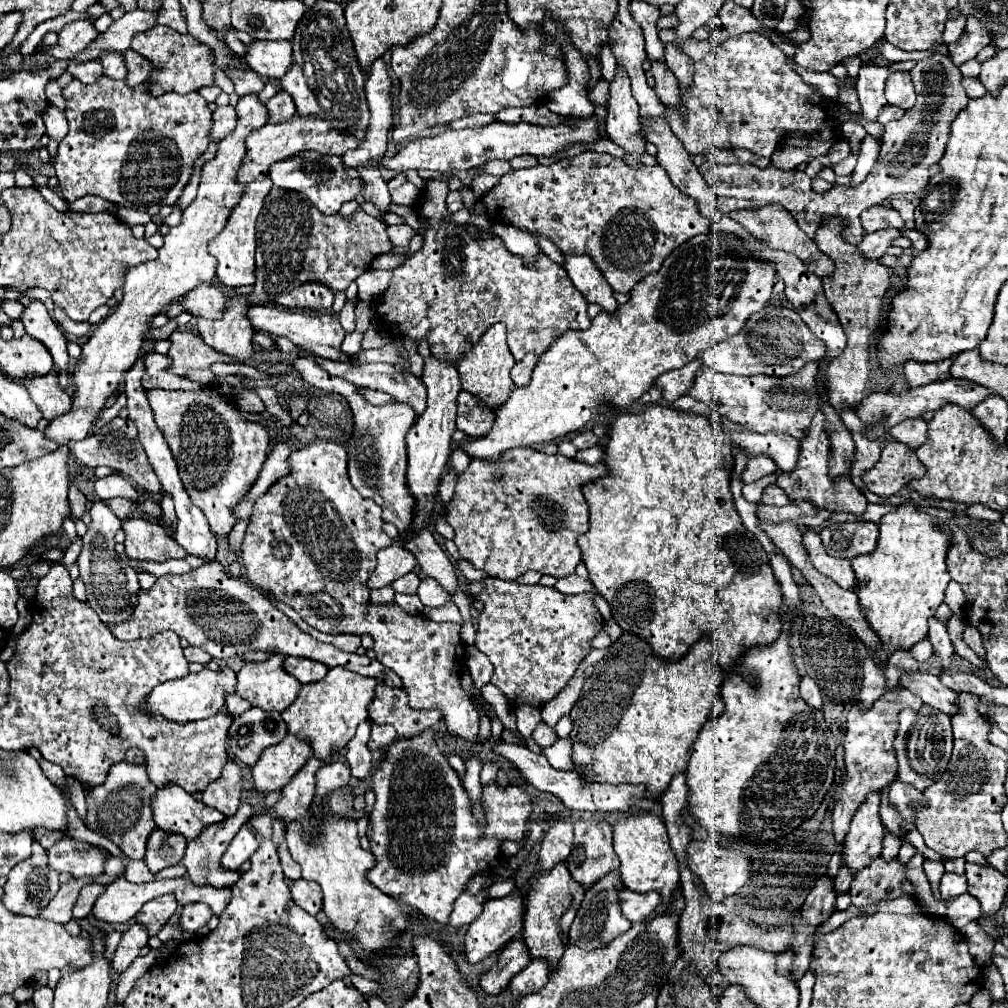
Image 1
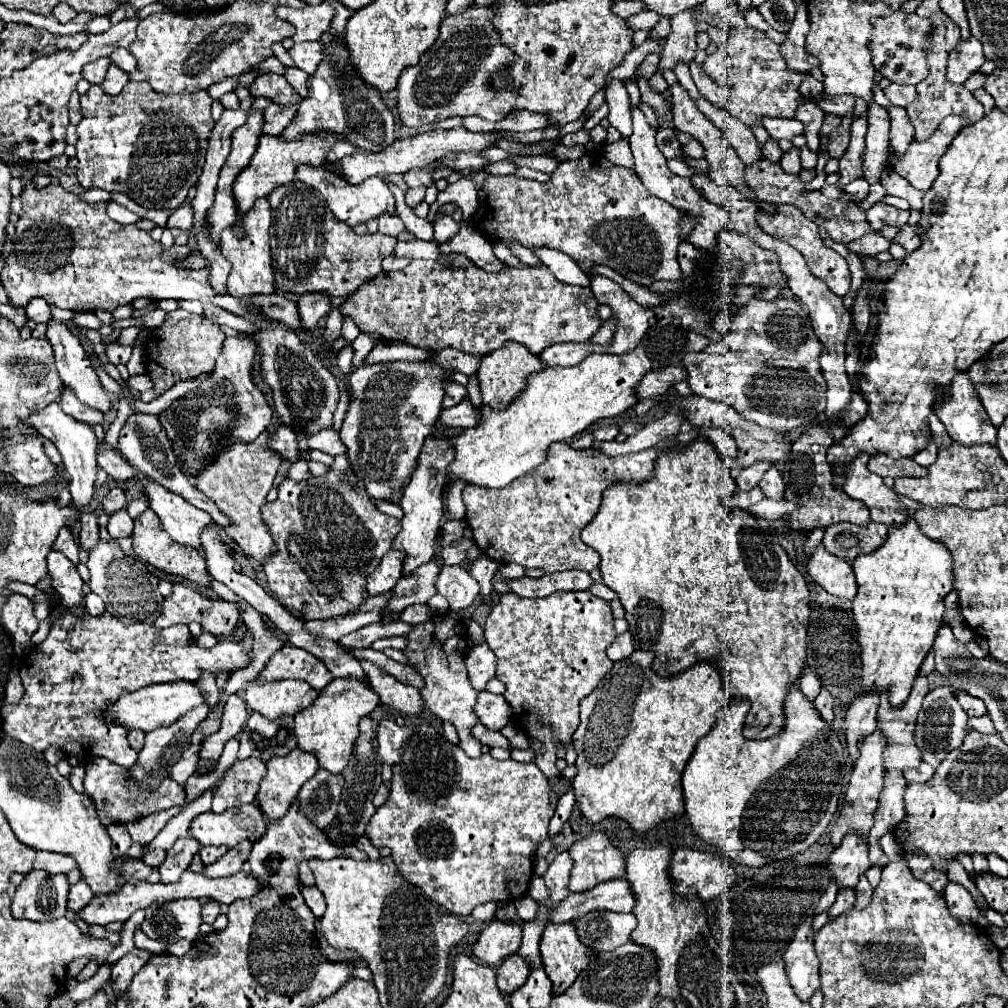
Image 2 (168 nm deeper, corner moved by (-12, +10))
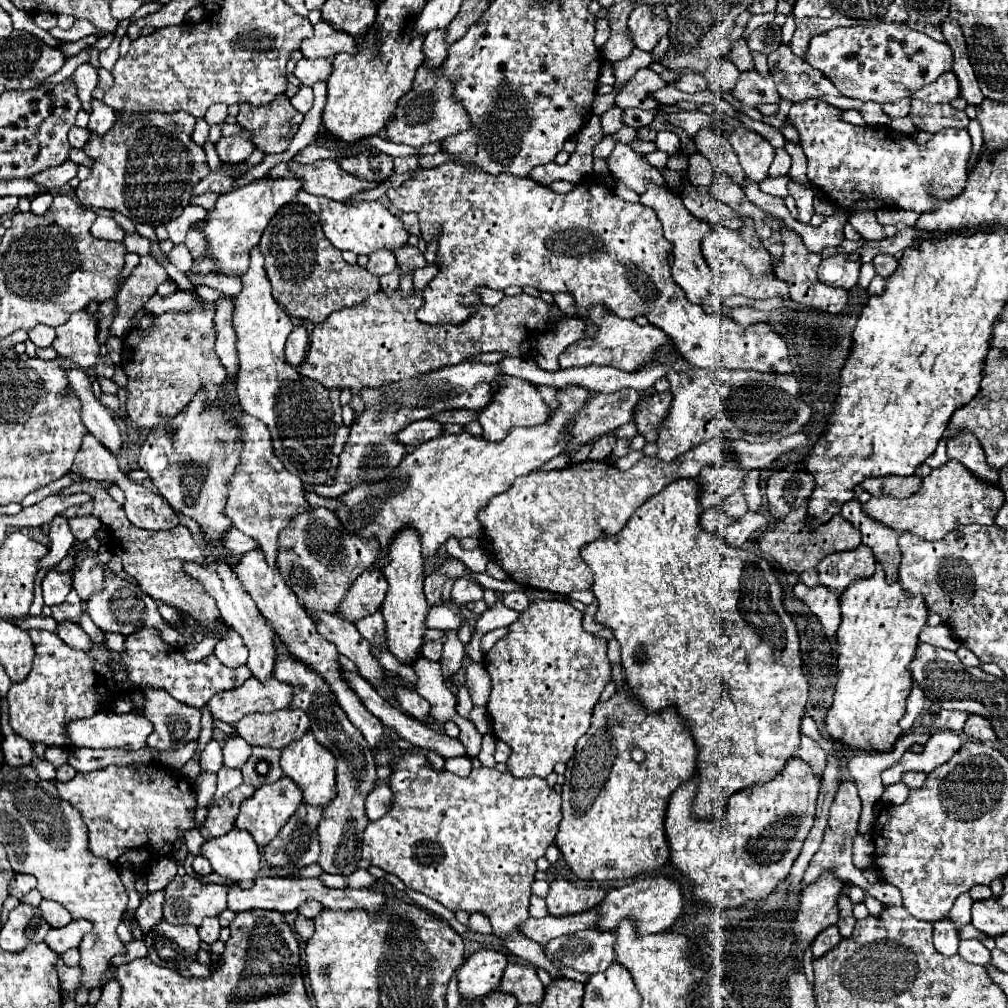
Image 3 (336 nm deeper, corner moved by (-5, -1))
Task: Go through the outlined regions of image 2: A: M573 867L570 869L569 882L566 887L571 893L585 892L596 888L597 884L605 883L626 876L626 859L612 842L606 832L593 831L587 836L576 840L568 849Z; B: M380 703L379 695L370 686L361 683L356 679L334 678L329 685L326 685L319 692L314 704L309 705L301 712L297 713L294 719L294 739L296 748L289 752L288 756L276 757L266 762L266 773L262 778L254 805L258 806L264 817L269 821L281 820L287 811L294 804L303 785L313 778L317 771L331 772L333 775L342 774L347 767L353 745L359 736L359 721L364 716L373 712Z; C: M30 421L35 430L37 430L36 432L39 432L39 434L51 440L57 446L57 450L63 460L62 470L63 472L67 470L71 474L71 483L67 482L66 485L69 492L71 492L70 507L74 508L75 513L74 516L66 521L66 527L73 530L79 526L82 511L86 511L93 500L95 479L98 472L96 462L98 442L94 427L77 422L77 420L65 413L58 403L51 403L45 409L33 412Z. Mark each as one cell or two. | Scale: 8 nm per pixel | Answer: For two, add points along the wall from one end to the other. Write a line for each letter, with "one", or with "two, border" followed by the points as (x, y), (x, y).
A: one
B: two, border (296, 747), (308, 751), (315, 758), (320, 768)
C: one

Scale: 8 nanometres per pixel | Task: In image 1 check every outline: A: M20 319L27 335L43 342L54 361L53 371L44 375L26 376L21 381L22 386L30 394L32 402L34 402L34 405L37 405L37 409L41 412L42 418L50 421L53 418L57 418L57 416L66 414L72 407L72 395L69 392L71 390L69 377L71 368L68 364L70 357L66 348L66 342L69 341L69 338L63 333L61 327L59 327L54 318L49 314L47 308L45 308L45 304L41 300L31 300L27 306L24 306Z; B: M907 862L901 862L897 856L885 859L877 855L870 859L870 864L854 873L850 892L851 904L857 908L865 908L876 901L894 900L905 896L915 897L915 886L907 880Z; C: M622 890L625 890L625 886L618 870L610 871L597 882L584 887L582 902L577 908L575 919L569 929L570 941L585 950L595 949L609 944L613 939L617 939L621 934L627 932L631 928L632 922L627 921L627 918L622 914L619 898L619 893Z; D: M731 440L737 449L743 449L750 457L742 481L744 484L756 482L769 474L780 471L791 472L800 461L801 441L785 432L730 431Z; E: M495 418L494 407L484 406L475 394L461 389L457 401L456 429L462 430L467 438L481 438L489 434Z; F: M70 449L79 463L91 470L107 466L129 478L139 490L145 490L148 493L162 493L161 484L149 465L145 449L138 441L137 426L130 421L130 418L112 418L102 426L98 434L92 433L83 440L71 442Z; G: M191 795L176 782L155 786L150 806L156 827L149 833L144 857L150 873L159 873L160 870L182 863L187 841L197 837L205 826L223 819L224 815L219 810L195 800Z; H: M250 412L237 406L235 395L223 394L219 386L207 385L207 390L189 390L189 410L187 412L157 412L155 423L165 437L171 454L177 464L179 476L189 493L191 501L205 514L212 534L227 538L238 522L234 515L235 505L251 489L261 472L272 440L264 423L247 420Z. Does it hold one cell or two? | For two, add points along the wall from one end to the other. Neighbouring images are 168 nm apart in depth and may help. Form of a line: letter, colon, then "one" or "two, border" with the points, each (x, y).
A: two, border (53, 371), (59, 375), (59, 384), (68, 391)
B: one
C: one
D: two, border (750, 458), (760, 453), (767, 454), (775, 461), (779, 471)
E: one
F: one
G: two, border (155, 827), (180, 833), (187, 840)
H: one

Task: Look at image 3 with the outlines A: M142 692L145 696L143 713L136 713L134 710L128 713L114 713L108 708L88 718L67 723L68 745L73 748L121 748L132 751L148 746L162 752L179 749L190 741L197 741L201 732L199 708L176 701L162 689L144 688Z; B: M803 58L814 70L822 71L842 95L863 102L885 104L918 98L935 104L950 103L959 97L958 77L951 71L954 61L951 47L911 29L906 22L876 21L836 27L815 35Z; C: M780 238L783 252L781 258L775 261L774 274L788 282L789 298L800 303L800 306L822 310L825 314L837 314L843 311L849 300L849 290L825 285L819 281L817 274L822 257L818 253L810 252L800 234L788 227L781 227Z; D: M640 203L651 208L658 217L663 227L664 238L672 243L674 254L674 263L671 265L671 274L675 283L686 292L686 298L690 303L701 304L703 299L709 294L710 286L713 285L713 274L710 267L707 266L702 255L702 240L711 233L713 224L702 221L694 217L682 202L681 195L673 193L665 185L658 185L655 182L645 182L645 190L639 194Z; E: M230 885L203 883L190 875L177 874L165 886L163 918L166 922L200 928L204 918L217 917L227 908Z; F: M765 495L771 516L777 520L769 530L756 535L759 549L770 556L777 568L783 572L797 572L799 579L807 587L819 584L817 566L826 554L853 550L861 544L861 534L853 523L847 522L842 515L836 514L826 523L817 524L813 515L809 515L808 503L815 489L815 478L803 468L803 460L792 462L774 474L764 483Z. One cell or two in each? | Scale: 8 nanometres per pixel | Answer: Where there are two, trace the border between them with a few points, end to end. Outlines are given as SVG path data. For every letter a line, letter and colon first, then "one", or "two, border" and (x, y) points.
A: two, border (142, 714), (153, 725), (153, 729), (147, 736), (147, 745)
B: two, border (950, 70), (946, 70), (931, 82), (919, 87), (913, 93), (913, 97)
C: one
D: one
E: one
F: one

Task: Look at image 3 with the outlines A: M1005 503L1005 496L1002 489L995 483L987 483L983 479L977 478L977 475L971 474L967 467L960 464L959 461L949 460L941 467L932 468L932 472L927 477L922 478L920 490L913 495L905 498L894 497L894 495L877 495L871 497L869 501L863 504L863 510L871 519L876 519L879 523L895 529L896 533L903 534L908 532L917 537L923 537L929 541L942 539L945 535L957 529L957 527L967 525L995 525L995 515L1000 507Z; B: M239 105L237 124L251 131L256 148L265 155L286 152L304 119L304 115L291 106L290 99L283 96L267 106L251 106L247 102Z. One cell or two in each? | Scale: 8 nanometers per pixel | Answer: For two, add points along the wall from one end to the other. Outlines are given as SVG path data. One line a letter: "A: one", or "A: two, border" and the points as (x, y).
A: one
B: one

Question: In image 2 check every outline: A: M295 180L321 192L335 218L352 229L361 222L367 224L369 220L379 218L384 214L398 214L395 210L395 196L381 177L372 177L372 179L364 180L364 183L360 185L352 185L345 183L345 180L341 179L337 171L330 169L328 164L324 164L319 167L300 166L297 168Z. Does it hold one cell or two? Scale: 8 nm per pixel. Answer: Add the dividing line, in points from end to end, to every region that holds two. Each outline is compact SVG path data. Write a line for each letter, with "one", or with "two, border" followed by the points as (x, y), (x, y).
A: one

